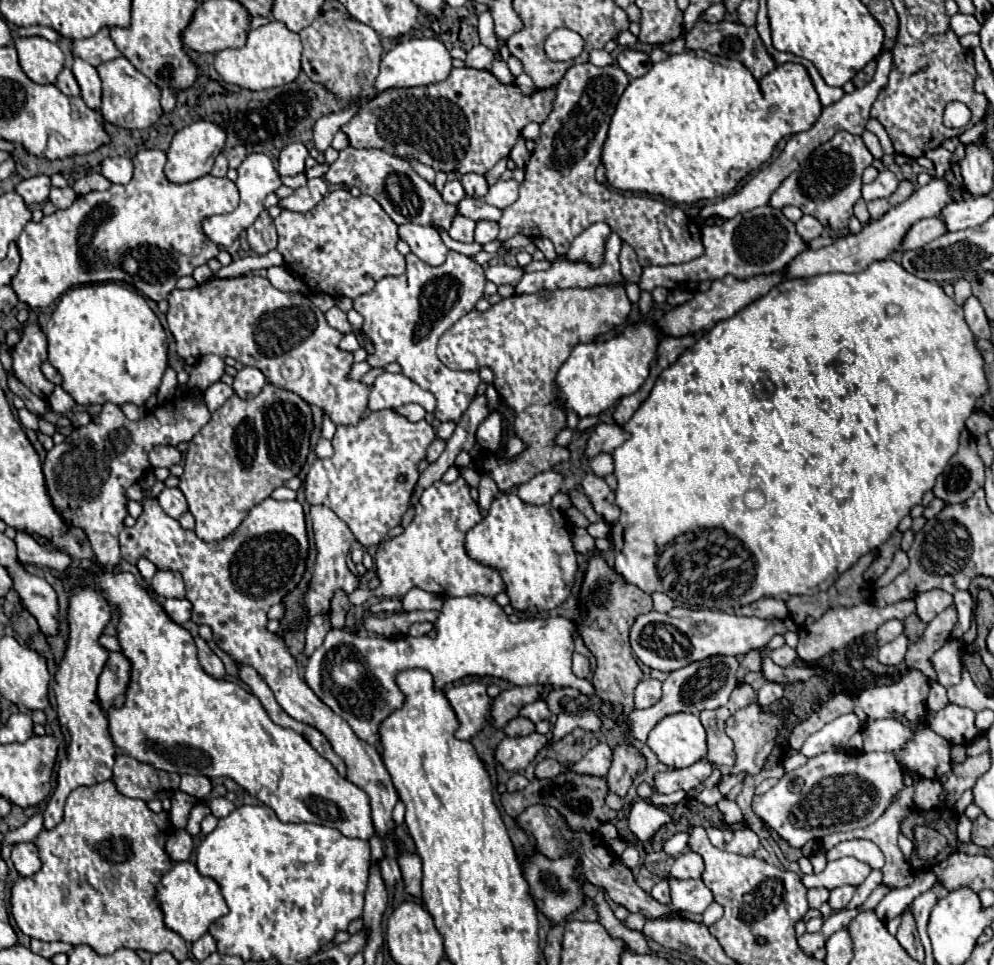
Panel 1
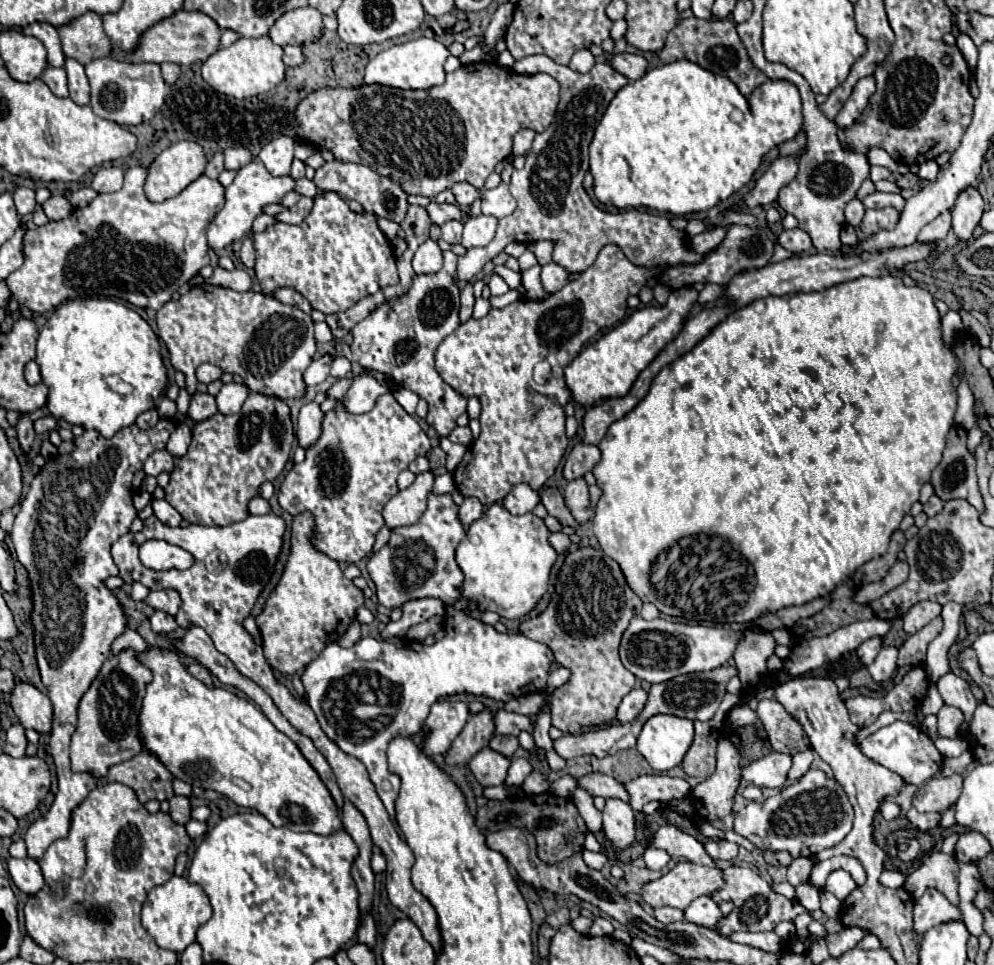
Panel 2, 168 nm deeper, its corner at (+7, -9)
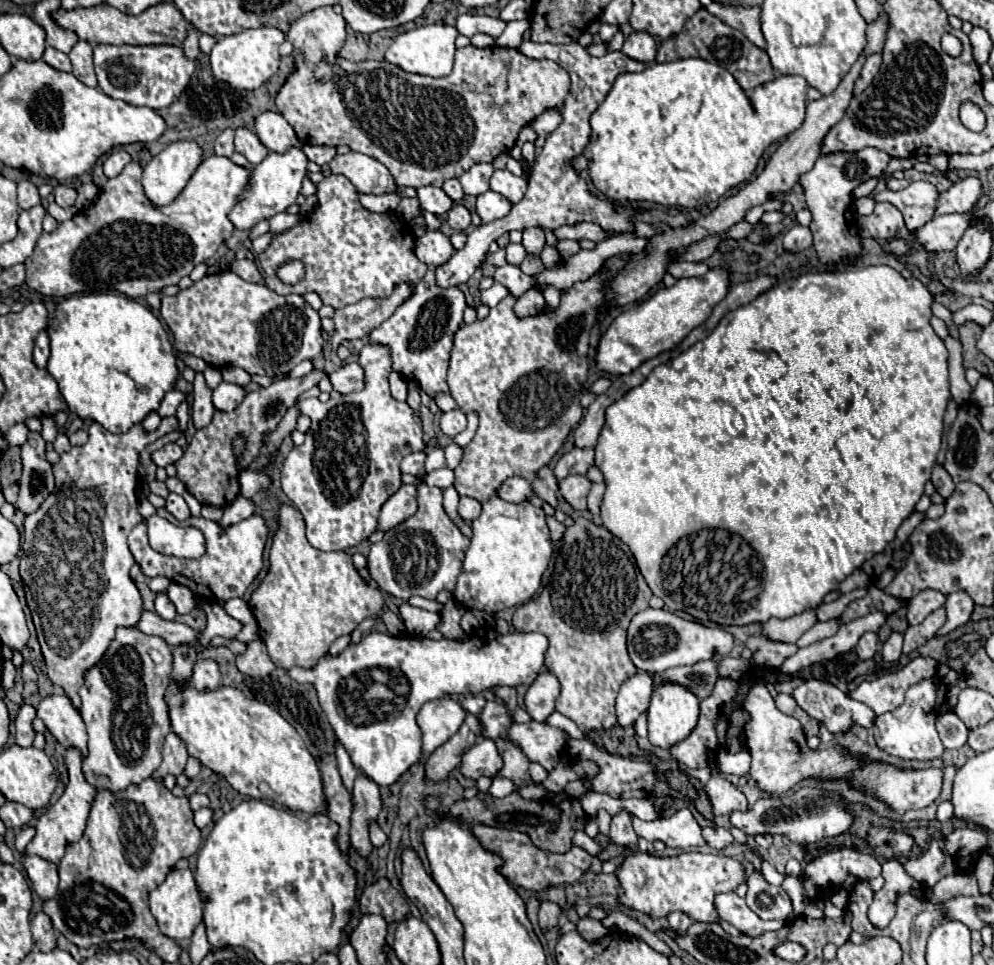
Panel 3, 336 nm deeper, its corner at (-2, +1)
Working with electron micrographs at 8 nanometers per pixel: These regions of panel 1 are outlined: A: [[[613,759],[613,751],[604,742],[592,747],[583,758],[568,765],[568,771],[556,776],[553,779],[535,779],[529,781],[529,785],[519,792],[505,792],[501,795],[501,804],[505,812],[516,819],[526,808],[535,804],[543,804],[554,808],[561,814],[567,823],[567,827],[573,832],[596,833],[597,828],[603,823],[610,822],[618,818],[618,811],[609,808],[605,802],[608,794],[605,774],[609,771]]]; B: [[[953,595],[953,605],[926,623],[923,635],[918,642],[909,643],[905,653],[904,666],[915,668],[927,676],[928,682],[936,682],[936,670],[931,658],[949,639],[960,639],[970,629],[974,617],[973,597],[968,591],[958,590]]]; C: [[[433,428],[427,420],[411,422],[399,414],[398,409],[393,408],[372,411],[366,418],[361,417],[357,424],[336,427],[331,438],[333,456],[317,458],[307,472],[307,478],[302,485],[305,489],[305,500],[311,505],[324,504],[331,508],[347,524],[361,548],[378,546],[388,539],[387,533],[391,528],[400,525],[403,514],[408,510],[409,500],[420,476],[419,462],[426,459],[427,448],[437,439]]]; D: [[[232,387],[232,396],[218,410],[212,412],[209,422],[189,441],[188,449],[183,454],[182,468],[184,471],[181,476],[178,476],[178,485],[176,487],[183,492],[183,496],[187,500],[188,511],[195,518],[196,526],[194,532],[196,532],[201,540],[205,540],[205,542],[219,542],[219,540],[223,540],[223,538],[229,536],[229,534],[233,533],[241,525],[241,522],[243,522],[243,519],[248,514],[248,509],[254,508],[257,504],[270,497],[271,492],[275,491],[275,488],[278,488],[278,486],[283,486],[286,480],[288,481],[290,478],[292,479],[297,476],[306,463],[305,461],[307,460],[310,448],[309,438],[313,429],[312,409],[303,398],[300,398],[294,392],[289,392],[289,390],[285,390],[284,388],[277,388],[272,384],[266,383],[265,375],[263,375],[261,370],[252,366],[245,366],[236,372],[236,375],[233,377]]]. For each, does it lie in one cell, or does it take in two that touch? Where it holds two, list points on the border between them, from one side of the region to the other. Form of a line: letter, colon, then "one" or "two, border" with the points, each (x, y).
A: two, border (568, 771), (570, 770), (581, 775), (603, 777)
B: two, border (954, 606), (957, 618), (950, 631), (951, 638)
C: one
D: two, border (266, 383), (253, 397), (242, 399), (233, 393)

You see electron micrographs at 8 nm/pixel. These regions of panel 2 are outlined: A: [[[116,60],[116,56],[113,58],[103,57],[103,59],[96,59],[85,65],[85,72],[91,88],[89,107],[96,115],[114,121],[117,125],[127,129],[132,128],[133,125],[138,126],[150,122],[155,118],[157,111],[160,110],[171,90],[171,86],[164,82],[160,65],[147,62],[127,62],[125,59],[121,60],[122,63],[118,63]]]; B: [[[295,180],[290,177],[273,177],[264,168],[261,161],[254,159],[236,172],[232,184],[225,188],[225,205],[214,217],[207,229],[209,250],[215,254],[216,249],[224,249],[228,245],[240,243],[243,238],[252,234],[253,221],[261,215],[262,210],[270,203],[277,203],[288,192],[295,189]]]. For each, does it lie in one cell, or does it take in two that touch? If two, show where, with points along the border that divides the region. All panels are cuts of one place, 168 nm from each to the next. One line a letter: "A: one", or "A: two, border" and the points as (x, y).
A: one
B: one

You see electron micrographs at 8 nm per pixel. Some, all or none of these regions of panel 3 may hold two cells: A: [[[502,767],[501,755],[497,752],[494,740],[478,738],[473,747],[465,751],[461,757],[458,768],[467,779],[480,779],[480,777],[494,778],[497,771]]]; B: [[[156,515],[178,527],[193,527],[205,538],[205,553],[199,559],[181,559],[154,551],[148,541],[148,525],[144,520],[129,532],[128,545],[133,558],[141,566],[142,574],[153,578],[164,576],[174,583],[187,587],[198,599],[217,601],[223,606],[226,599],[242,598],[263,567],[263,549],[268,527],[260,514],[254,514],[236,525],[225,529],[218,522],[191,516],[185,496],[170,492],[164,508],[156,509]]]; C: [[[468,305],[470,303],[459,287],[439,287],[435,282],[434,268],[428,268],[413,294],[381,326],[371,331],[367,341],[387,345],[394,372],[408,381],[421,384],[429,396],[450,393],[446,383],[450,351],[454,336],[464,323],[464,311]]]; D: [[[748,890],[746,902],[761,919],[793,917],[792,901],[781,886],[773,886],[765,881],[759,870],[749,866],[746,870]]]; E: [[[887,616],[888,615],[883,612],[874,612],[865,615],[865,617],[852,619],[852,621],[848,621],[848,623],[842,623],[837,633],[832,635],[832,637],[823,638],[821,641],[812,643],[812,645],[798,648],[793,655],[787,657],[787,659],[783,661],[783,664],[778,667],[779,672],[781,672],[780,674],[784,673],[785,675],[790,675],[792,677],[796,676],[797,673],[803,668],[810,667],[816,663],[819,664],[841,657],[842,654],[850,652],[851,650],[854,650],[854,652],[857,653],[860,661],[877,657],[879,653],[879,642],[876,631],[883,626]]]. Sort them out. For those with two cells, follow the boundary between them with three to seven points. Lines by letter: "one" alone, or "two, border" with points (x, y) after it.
A: one
B: two, border (164, 508), (178, 520), (192, 516)
C: one
D: one
E: two, border (875, 632), (865, 632), (856, 642), (853, 647), (854, 649)

